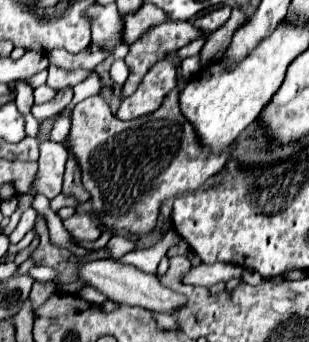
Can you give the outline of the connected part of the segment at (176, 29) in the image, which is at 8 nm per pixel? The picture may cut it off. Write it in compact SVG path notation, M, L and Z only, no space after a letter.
M163 22L149 28L135 44L129 46L129 54L125 56L129 78L123 84L121 98L127 98L131 92L135 92L141 78L157 60L183 48L201 34L203 32L197 30L191 22Z

